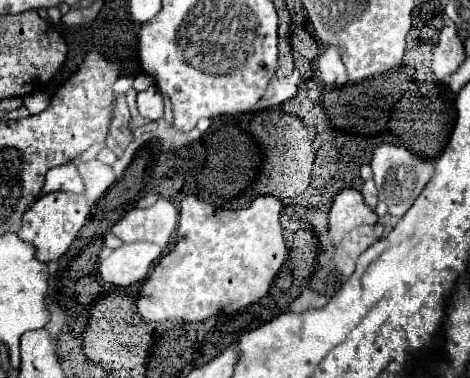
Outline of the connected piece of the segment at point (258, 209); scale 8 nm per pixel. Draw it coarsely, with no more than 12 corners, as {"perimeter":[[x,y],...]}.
{"perimeter":[[181,201],[175,249],[139,291],[147,321],[231,315],[288,256],[281,201]]}

